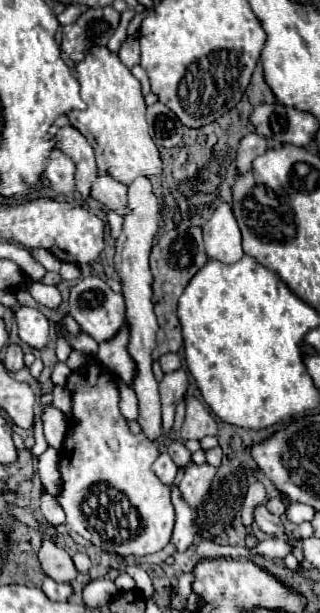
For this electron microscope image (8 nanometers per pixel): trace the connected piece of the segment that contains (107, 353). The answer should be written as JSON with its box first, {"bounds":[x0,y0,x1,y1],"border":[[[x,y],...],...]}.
{"bounds":[97,321,137,387],"border":[[[125,321],[113,339],[99,343],[97,359],[101,359],[101,363],[105,363],[105,367],[109,367],[109,371],[119,375],[121,381],[125,381],[129,387],[133,387],[135,375],[137,375],[137,365],[135,365],[133,357],[129,355],[127,345],[129,345],[129,323]]]}

